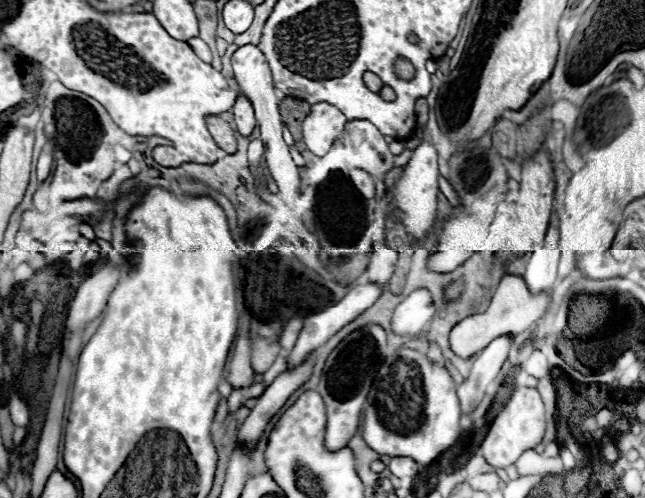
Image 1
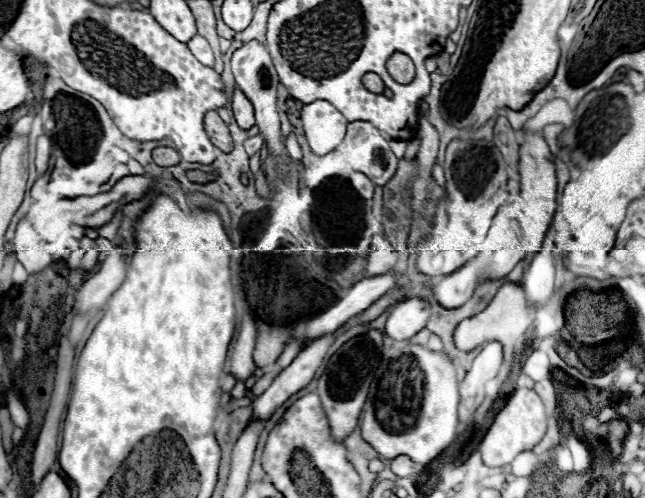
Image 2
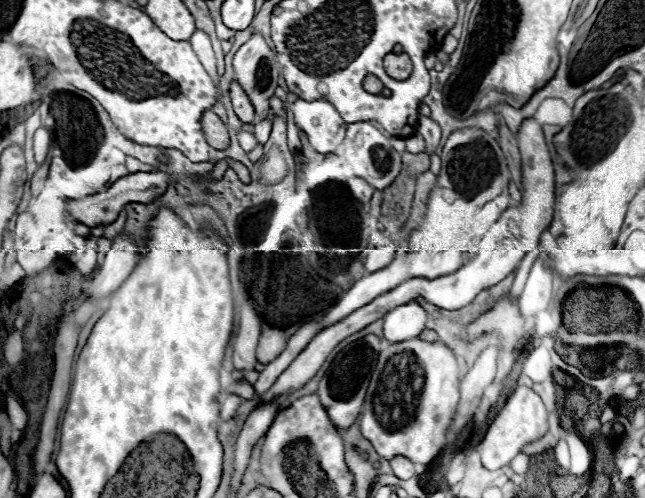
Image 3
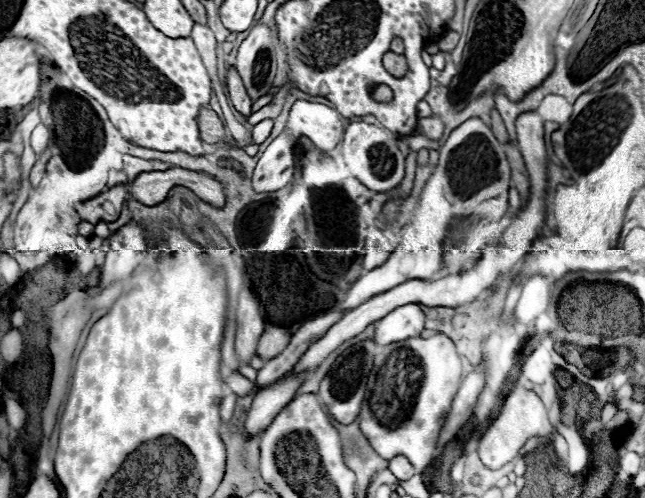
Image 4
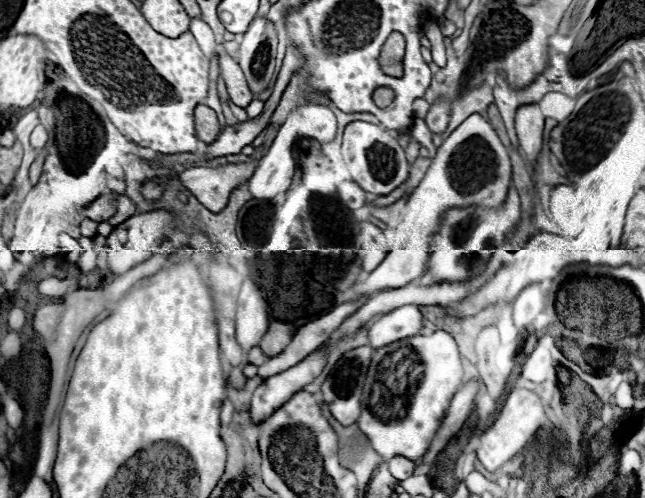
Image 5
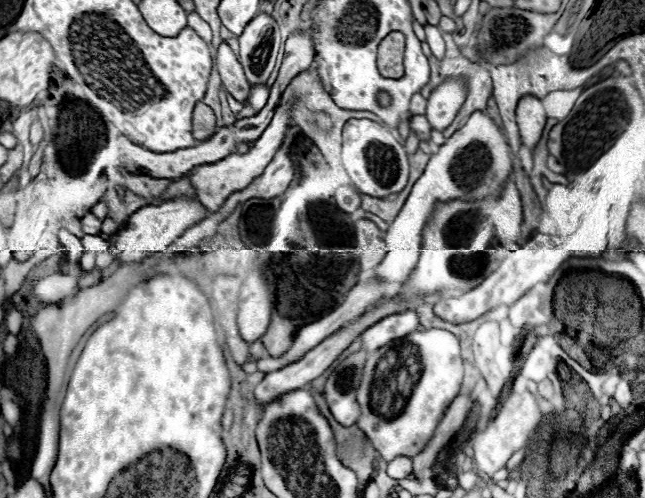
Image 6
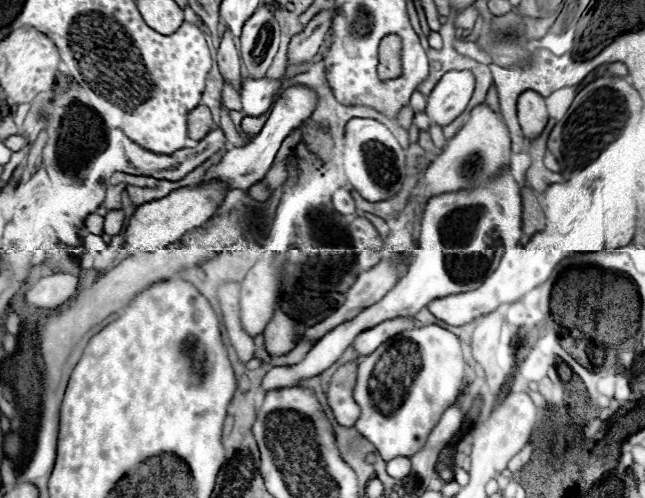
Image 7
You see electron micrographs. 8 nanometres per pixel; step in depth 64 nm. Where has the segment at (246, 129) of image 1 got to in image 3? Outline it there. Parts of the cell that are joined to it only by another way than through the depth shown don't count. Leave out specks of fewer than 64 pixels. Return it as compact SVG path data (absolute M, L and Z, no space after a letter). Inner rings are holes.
M232 80L232 84L230 84L230 98L232 98L234 112L238 114L238 118L246 124L252 124L254 122L254 106L250 104L250 98L244 94L242 86L236 80Z

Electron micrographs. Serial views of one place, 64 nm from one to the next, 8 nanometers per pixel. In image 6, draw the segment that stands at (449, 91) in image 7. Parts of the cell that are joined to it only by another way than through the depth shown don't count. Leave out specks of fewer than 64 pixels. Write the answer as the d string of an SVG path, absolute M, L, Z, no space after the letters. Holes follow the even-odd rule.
M464 78L444 80L428 98L426 118L436 130L444 130L452 124L468 94L468 82Z

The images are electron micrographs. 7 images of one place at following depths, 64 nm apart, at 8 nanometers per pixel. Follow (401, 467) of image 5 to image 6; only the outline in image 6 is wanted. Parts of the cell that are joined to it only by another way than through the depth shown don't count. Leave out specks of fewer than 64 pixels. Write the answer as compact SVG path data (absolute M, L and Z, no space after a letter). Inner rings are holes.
M398 456L388 462L388 476L392 476L394 480L402 480L410 472L412 472L412 460L406 456Z

